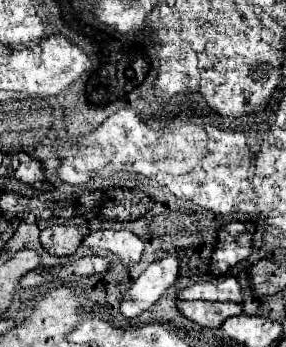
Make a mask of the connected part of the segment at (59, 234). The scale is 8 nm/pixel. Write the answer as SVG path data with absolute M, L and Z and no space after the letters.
M51 226L39 236L41 246L53 256L71 256L89 234L87 226Z

